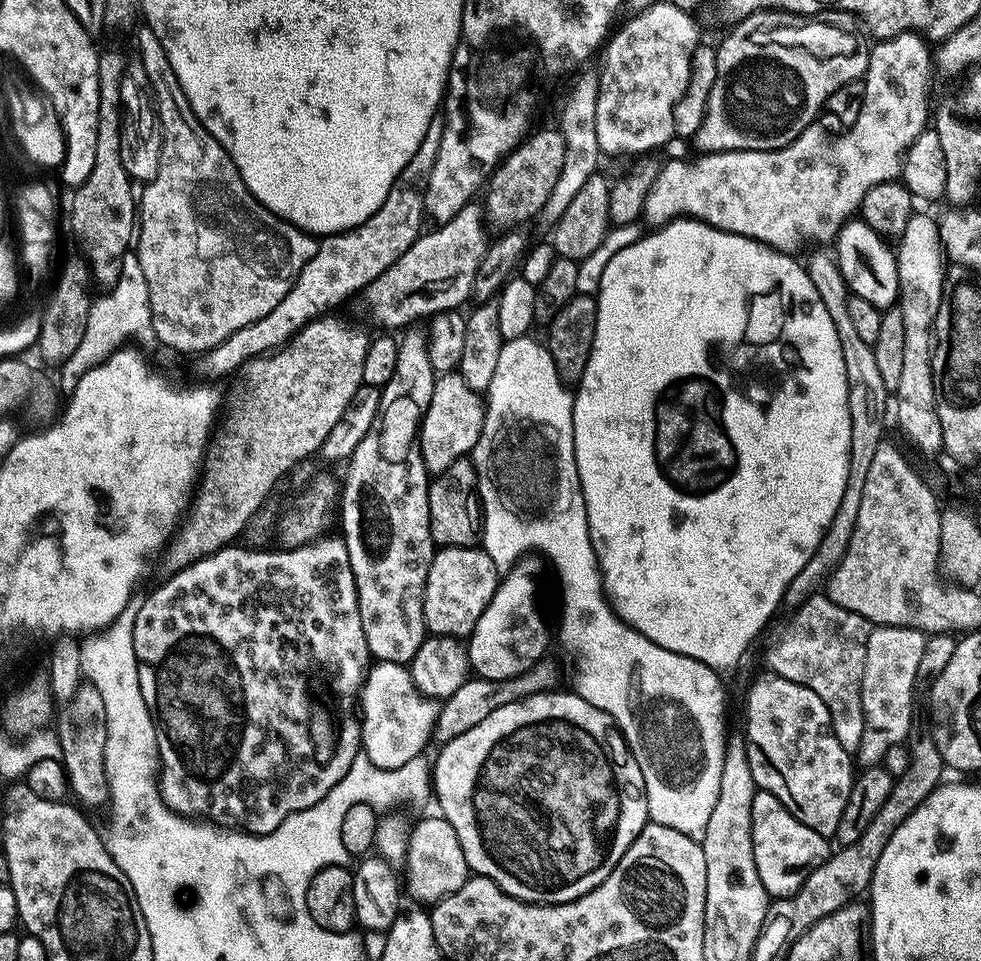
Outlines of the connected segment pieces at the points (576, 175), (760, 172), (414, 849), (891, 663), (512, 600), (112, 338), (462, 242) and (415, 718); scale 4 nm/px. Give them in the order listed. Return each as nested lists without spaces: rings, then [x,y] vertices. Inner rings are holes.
[[[580,70],[575,73],[576,81],[572,84],[572,89],[568,92],[568,97],[564,100],[564,109],[560,112],[560,124],[558,123],[558,131],[562,134],[564,145],[566,146],[566,154],[562,158],[562,174],[558,174],[558,182],[554,182],[554,190],[550,190],[550,198],[546,198],[546,206],[542,206],[538,217],[539,223],[545,226],[551,226],[558,222],[558,218],[562,218],[566,206],[570,206],[570,202],[574,199],[574,194],[578,194],[578,190],[582,190],[582,186],[586,186],[586,178],[597,175],[602,159],[602,153],[598,146],[598,130],[596,129],[596,115],[598,114],[598,86],[600,85],[599,71],[584,72],[588,70]]]
[[[903,32],[894,38],[881,40],[871,45],[868,54],[868,70],[863,77],[864,101],[862,102],[862,110],[858,114],[856,121],[843,129],[844,133],[841,136],[828,137],[827,130],[819,128],[819,123],[814,122],[806,130],[802,130],[802,134],[798,134],[798,138],[794,138],[794,142],[790,142],[786,147],[779,148],[778,150],[770,150],[769,152],[710,152],[697,155],[697,160],[672,160],[669,164],[666,164],[666,162],[661,163],[660,172],[654,178],[654,182],[646,194],[642,217],[643,223],[652,224],[648,226],[663,226],[681,218],[701,220],[703,224],[708,224],[711,228],[717,228],[723,232],[733,232],[739,236],[762,242],[766,246],[770,246],[775,252],[787,252],[789,254],[800,254],[800,251],[807,244],[831,245],[835,241],[836,235],[842,230],[842,226],[859,213],[860,203],[862,198],[866,198],[866,193],[874,190],[874,186],[878,186],[882,182],[896,180],[901,175],[904,166],[904,153],[916,141],[918,134],[922,134],[929,127],[928,76],[920,69],[927,66],[928,60],[930,64],[930,48],[928,50],[927,47],[929,48],[929,45],[924,37],[914,32]]]
[[[439,814],[411,825],[407,855],[402,861],[402,867],[402,880],[406,885],[407,895],[409,892],[416,899],[413,901],[424,906],[435,905],[436,901],[445,900],[450,894],[454,894],[454,890],[461,888],[470,875],[466,854],[462,854],[462,846],[458,842],[458,834],[454,834],[454,826],[450,826],[450,822],[446,822]]]
[[[873,627],[868,635],[866,662],[860,687],[860,705],[864,715],[862,740],[854,753],[854,760],[860,766],[876,766],[883,761],[890,746],[904,744],[908,733],[914,727],[912,703],[914,703],[914,682],[918,661],[922,658],[925,633],[916,628]]]
[[[524,558],[507,569],[508,576],[506,572],[496,585],[490,606],[482,610],[482,618],[478,618],[472,635],[467,637],[468,663],[481,680],[514,678],[547,653],[544,651],[548,648],[548,624],[536,605],[536,580],[532,577],[535,568],[534,561]]]
[[[129,250],[122,258],[122,274],[118,282],[103,294],[91,301],[88,306],[86,330],[82,333],[82,342],[74,349],[74,354],[65,364],[59,365],[60,384],[65,393],[71,394],[78,386],[82,374],[98,366],[107,356],[113,356],[129,342],[133,345],[153,343],[156,340],[152,315],[150,314],[150,290],[146,290],[146,274],[142,274],[142,262],[138,262],[135,251]]]
[[[479,203],[458,210],[450,222],[439,225],[437,232],[425,231],[417,236],[406,254],[398,258],[366,289],[368,312],[381,324],[381,329],[407,329],[419,316],[431,318],[437,312],[450,312],[471,297],[474,278],[486,259],[489,241],[484,240],[485,219]],[[408,324],[408,325],[407,325]]]
[[[376,662],[365,675],[358,712],[363,755],[379,768],[397,768],[425,751],[428,739],[431,741],[436,731],[440,704],[416,688],[405,665]]]

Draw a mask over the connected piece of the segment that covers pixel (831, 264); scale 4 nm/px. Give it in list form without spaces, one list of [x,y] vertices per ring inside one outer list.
[[[816,254],[806,262],[810,282],[818,290],[818,298],[822,298],[830,318],[834,318],[834,326],[838,330],[838,342],[842,342],[842,358],[846,361],[846,382],[848,383],[848,405],[850,406],[850,466],[846,474],[846,490],[842,490],[842,502],[838,502],[838,511],[830,518],[830,526],[826,526],[826,534],[822,534],[822,542],[818,542],[818,550],[810,554],[810,562],[794,574],[794,582],[790,582],[784,591],[785,605],[799,606],[805,604],[812,596],[817,595],[825,587],[832,571],[842,562],[846,554],[846,546],[850,546],[850,538],[858,522],[858,509],[862,506],[862,490],[866,486],[866,473],[870,470],[874,454],[878,446],[885,443],[884,415],[890,412],[890,390],[886,382],[882,382],[882,374],[875,364],[874,350],[871,343],[859,337],[854,330],[854,322],[850,319],[848,305],[850,293],[842,278],[840,268],[831,255]]]

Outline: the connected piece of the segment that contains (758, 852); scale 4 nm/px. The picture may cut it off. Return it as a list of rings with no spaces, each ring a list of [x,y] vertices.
[[[757,791],[754,798],[752,841],[754,866],[758,866],[758,878],[762,878],[762,886],[772,898],[789,897],[796,893],[806,882],[806,878],[810,877],[811,872],[818,870],[818,866],[822,866],[822,862],[826,862],[830,855],[829,837],[810,830],[810,826],[802,826],[802,822],[798,822],[798,818],[794,818],[794,814],[790,814],[790,810],[786,810],[786,806],[782,806],[782,802],[778,802],[778,798],[774,798],[774,794],[769,792]]]

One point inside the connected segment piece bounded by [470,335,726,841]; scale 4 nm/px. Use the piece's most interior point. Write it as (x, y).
(670, 708)

